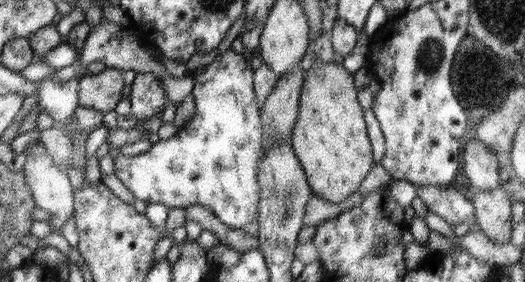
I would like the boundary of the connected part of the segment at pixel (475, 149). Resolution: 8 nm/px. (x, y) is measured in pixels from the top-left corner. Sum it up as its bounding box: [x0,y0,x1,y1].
[463,137,500,192]

